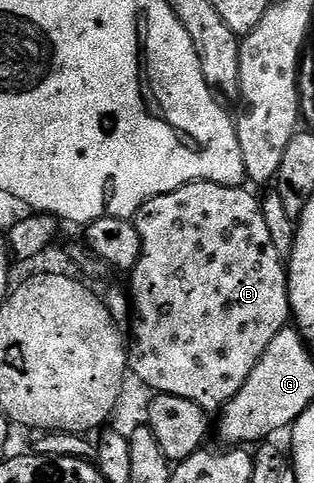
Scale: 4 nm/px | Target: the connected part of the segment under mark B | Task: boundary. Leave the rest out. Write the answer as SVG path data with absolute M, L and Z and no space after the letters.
M190 182L188 186L182 186L168 194L153 196L153 200L146 202L135 213L133 221L137 228L137 236L141 236L141 254L135 267L129 271L131 321L127 364L130 373L143 380L155 394L181 396L181 400L193 400L193 404L197 404L208 412L222 411L224 404L233 400L233 396L237 396L237 392L241 392L241 384L245 384L245 380L249 380L249 372L253 372L253 368L261 360L265 348L269 348L269 344L273 344L273 336L277 336L277 332L288 329L293 318L287 291L287 267L284 258L279 256L276 249L273 248L272 237L269 236L268 225L265 224L265 217L262 215L260 199L254 198L243 186Z

